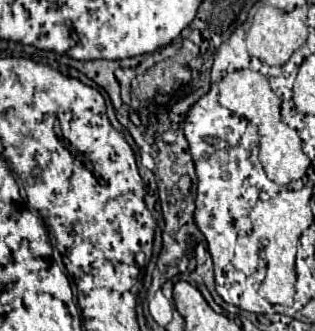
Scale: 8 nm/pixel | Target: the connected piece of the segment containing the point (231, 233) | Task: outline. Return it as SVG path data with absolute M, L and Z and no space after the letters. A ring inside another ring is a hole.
M253 16L237 26L230 38L224 41L216 51L210 72L211 88L195 106L185 120L185 138L189 142L189 150L195 168L197 168L197 208L194 220L199 230L205 234L209 242L209 252L215 264L215 290L225 302L237 304L243 310L256 314L280 313L287 315L287 307L267 304L261 300L261 282L266 275L266 260L260 258L258 270L245 276L237 272L231 264L233 260L233 244L237 236L250 233L253 229L249 212L261 198L272 198L279 194L279 186L267 178L259 164L259 134L253 122L245 122L245 118L237 118L231 110L225 110L218 102L218 84L227 74L250 67L250 56L246 47L246 31L250 28Z

